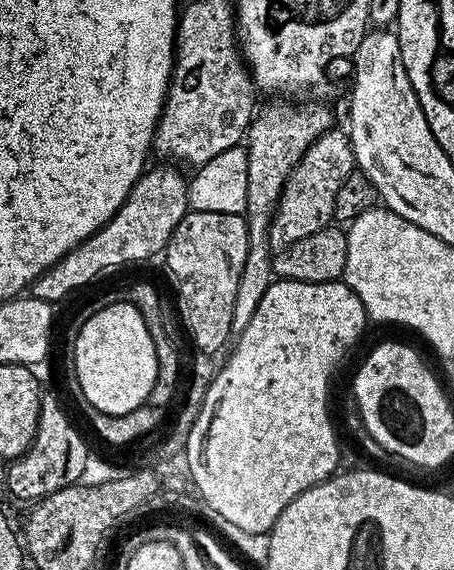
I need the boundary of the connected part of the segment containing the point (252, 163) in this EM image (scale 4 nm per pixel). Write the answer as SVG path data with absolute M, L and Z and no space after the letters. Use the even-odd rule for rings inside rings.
M280 102L282 104L270 104L266 109L259 111L255 115L254 119L250 121L250 127L248 129L248 135L244 140L244 148L246 150L247 158L247 194L246 194L246 206L245 217L246 225L248 226L248 258L244 262L244 274L240 274L240 286L236 286L236 306L232 306L232 326L230 327L231 337L237 338L240 334L244 334L244 330L248 330L248 322L252 322L252 314L256 314L256 306L260 306L260 298L264 298L264 294L268 290L268 286L274 283L276 277L273 270L272 245L270 243L270 223L274 220L274 212L278 208L278 199L280 194L284 190L286 180L292 174L294 167L300 162L300 158L304 158L304 154L308 150L308 146L312 146L312 142L316 142L316 138L320 138L331 127L329 116L330 112L325 108L325 103L322 102L290 102L294 104L284 104L288 102Z

